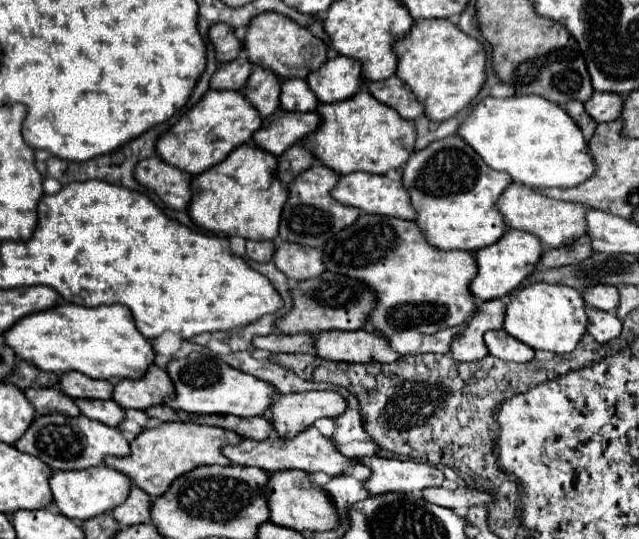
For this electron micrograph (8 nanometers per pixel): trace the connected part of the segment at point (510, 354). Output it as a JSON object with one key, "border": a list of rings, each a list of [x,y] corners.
{"border":[[[487,331],[485,333],[485,345],[491,355],[503,359],[503,361],[515,361],[515,363],[527,363],[535,357],[535,349],[527,347],[519,339],[511,337],[507,331]]]}

